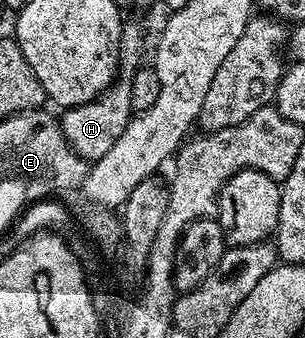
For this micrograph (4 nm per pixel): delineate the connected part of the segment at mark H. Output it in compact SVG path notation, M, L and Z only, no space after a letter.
M131 23L124 24L123 38L119 44L119 73L123 74L112 83L100 97L84 105L75 105L71 109L63 109L59 117L59 126L74 153L88 163L102 159L107 152L121 139L121 131L132 119L131 111L131 79L130 75L141 68L139 59L143 55L144 30Z

